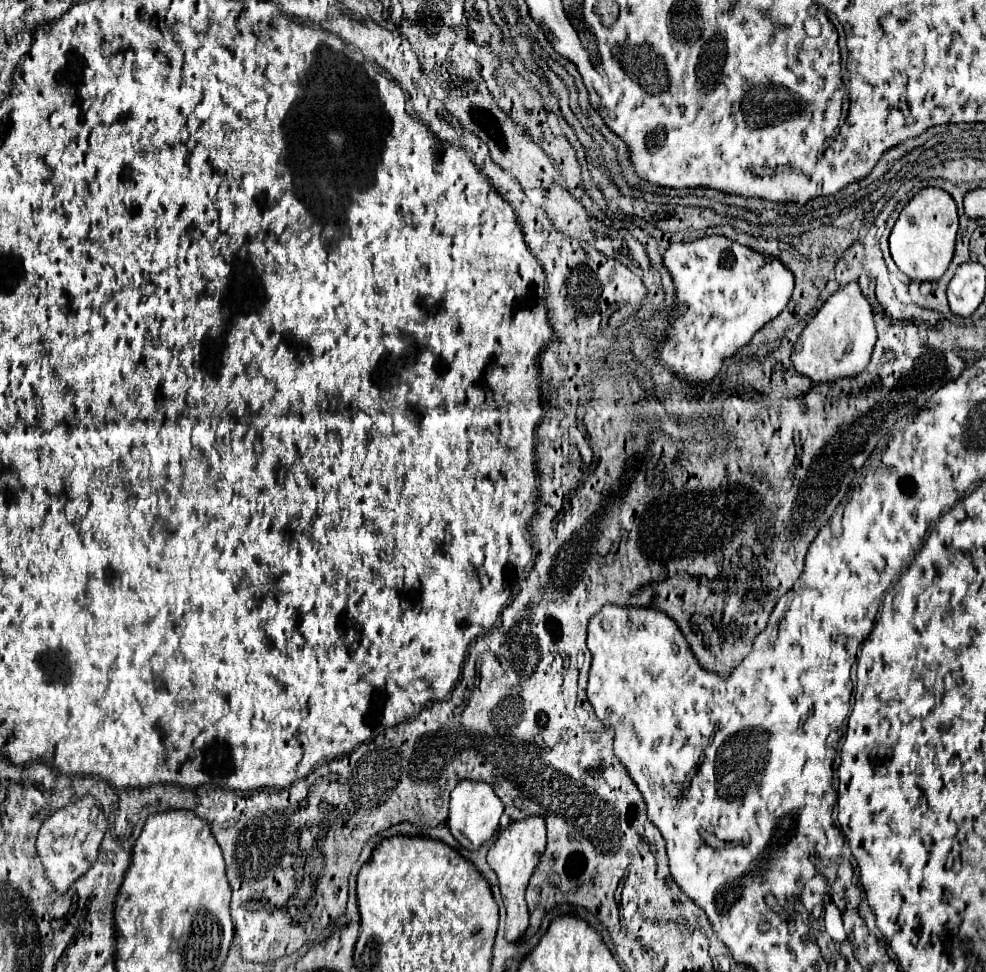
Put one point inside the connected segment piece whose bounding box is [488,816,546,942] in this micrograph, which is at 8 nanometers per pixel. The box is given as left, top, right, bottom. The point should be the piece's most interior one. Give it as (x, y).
(515, 854)

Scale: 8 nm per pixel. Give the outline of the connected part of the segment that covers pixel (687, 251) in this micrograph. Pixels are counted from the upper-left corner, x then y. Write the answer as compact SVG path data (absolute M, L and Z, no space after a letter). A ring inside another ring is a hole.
M704 236L688 244L672 244L664 252L664 264L674 278L678 298L674 310L676 320L670 328L666 344L662 346L660 362L676 374L688 378L692 384L710 382L718 374L724 358L732 356L738 348L748 344L764 324L784 312L794 290L794 274L780 258L760 254L748 246L740 246L726 236Z

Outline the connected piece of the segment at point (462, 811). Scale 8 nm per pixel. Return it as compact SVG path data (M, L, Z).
M462 780L450 794L450 816L448 816L448 828L452 836L468 850L478 850L484 842L488 842L494 832L498 830L500 816L504 812L504 806L500 798L494 794L492 786L486 782L472 782Z

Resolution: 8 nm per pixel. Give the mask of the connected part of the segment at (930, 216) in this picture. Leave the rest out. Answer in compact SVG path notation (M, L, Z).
M940 188L920 190L902 210L890 234L890 254L896 266L918 282L938 280L950 266L958 234L958 212L952 196Z

